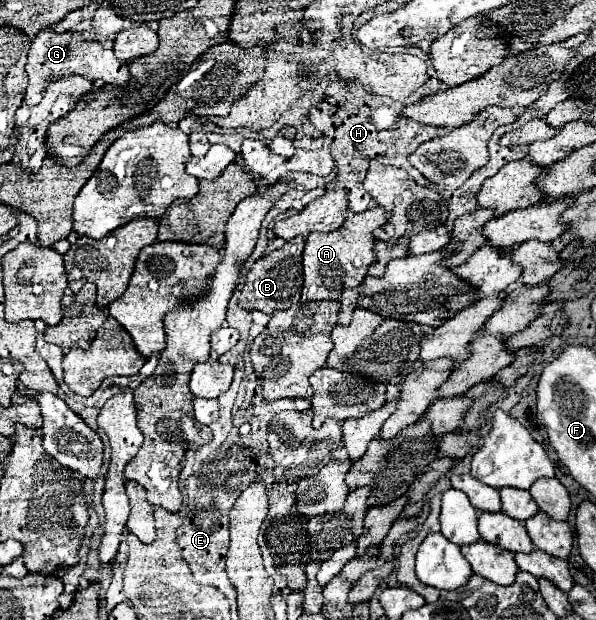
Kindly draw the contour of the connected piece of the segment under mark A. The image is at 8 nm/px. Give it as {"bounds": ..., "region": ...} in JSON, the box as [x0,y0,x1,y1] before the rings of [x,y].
{"bounds":[302,207,386,301],"region":[[[382,207],[368,209],[364,213],[352,215],[340,231],[332,233],[312,233],[306,239],[304,249],[304,289],[302,289],[302,301],[320,301],[320,299],[332,299],[338,301],[342,297],[342,291],[348,287],[358,287],[368,267],[376,263],[376,251],[374,251],[374,229],[382,227],[386,223],[386,211]]]}

